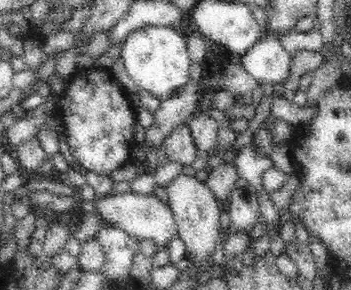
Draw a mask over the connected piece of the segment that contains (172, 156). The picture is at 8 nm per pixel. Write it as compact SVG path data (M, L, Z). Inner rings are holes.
M186 123L176 126L163 140L161 148L166 153L168 163L178 160L181 164L190 165L198 154L192 129Z

